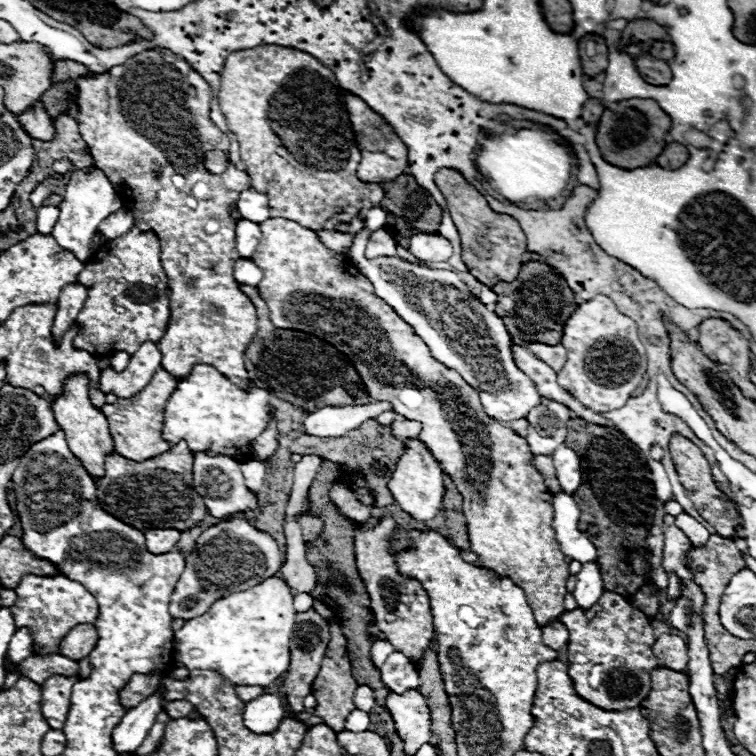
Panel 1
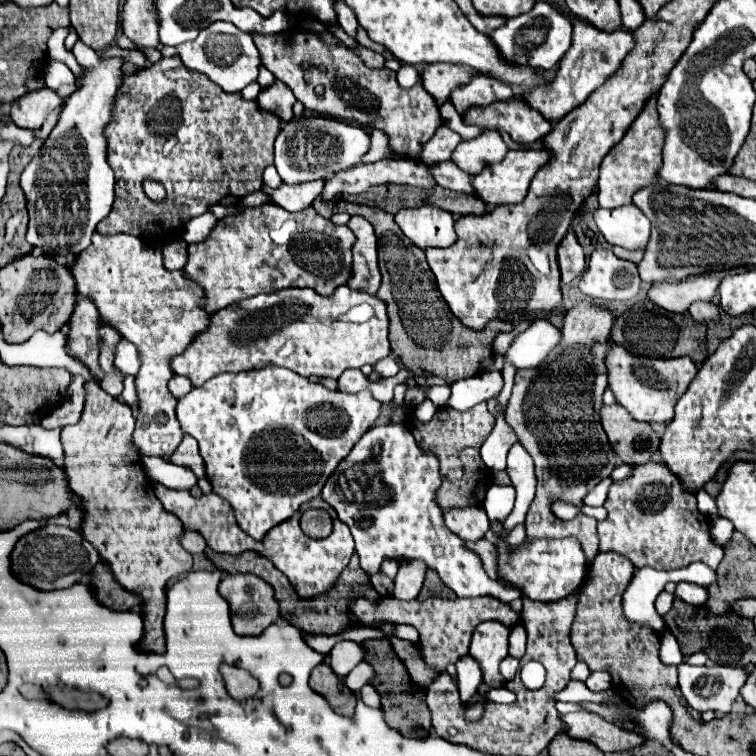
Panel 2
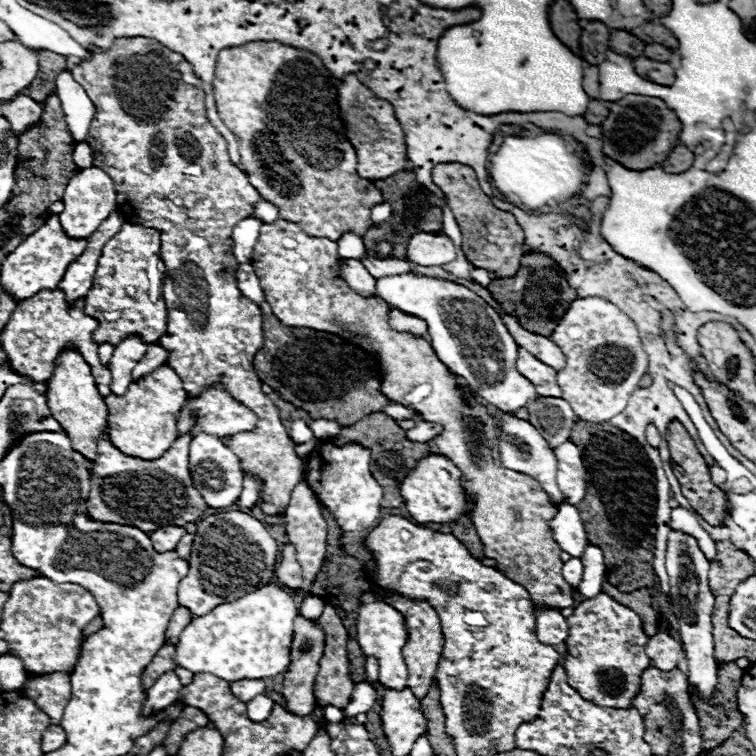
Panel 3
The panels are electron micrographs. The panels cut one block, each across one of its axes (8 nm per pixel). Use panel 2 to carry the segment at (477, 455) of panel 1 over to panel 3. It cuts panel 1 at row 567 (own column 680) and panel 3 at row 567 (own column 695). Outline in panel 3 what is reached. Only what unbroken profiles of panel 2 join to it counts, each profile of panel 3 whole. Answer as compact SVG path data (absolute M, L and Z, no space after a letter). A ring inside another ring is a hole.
M278 218L260 228L250 264L260 278L266 302L284 326L330 332L360 346L378 364L380 392L388 400L410 406L420 420L444 426L432 444L462 472L460 482L472 504L470 520L482 540L484 556L496 560L496 568L506 578L520 582L532 594L534 606L554 610L572 606L572 588L560 574L562 550L550 530L550 520L558 512L556 504L532 476L500 466L500 424L476 396L464 400L456 376L436 358L430 342L394 330L388 324L392 308L384 300L364 298L346 284L338 270L336 242L308 236L296 224Z

